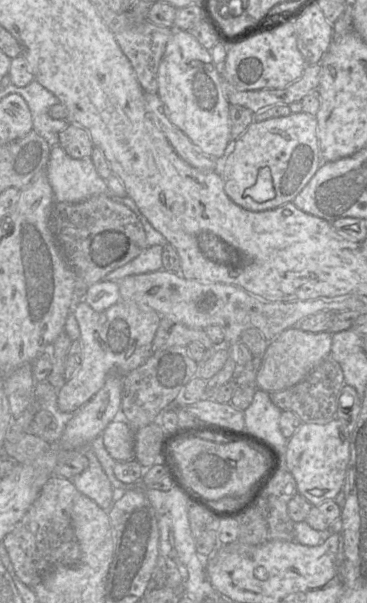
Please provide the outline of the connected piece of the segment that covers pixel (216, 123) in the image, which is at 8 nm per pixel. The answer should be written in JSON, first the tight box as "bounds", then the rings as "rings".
{"bounds":[158,30,232,160],"rings":[[[173,30],[158,68],[158,96],[168,118],[203,153],[223,160],[232,145],[230,104],[222,89],[221,68],[188,31]]]}

